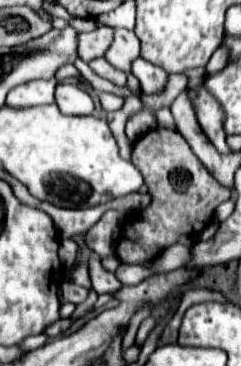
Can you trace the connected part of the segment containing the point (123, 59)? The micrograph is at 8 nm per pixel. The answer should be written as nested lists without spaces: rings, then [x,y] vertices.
[[[115,29],[113,33],[113,43],[109,45],[105,59],[121,69],[121,71],[129,71],[131,69],[131,61],[139,55],[139,39],[135,33],[127,31],[127,29]]]

